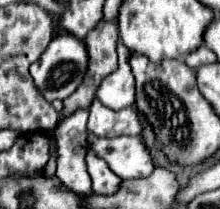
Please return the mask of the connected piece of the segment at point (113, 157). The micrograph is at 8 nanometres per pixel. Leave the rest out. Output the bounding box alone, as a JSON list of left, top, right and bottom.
[87,131,154,180]

